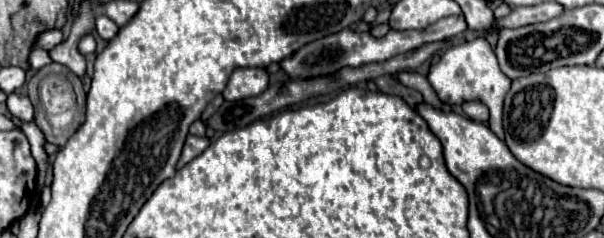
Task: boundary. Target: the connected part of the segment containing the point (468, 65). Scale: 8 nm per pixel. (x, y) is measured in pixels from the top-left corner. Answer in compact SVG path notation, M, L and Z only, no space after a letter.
M476 37L472 41L450 47L440 57L440 61L430 67L428 81L434 87L434 91L438 93L440 101L444 101L448 105L460 105L464 101L480 101L480 103L484 103L490 109L490 129L500 139L504 139L502 101L504 101L504 95L508 93L508 87L510 87L512 81L500 71L496 55L494 55L490 43L486 41L486 37Z

